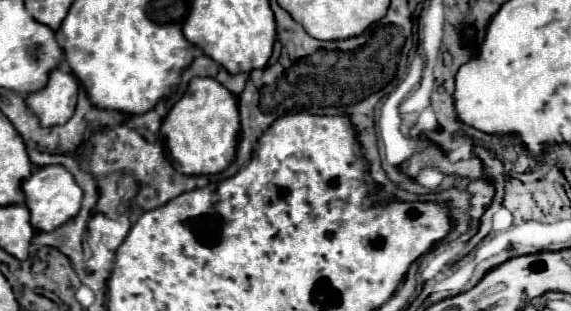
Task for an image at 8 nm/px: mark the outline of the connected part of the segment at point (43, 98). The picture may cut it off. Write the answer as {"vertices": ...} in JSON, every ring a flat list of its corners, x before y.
{"vertices":[[57,69,49,75,49,83,45,89,35,91,27,97,29,109,39,117,43,127,63,125,75,111,77,105,79,83,73,73]]}

